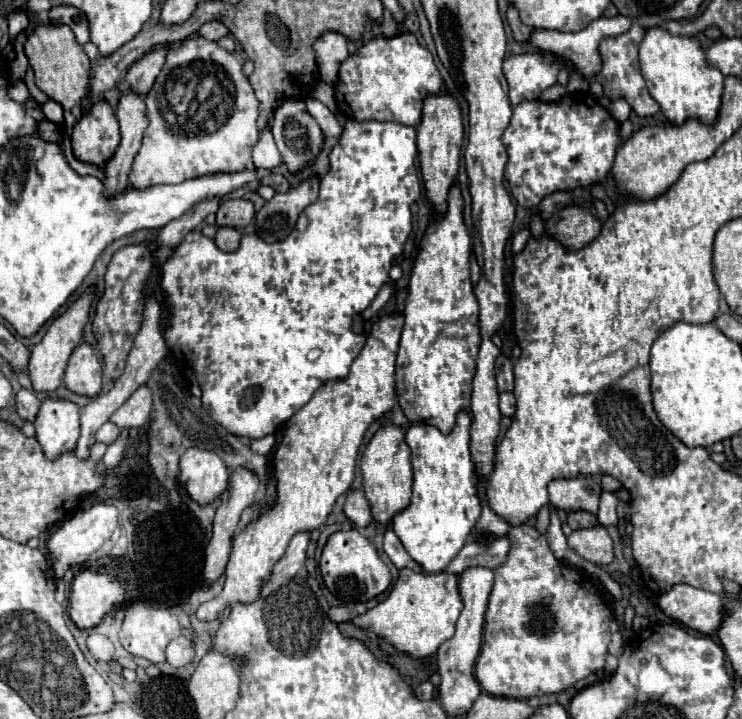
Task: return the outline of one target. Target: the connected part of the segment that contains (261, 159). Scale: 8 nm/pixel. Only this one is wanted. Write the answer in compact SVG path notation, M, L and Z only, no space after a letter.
M270 130L262 132L258 144L254 146L252 158L254 158L254 166L260 168L260 170L272 170L272 168L276 168L276 166L282 164L280 152L276 148L276 142L274 142Z

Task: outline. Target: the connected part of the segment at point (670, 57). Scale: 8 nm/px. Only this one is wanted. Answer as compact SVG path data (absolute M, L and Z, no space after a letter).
M648 28L640 42L640 68L650 96L660 104L660 110L672 124L682 124L688 118L698 118L704 124L716 120L724 74L708 66L696 36L674 36L664 28Z

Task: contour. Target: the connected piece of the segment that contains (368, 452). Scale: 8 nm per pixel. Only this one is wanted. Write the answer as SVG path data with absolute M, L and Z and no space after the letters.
M396 424L380 426L372 440L366 444L360 468L364 494L372 506L372 516L380 524L388 524L394 514L404 510L410 504L412 496L412 466L410 466L410 448L404 440L406 430Z

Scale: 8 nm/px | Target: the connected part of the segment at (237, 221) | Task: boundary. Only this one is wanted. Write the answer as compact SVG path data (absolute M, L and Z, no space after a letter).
M224 200L216 212L216 226L230 226L242 230L250 224L254 206L250 200Z

